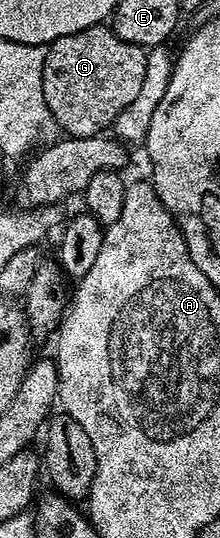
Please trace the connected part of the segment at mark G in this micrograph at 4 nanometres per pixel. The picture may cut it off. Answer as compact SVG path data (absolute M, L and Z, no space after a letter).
M107 24L90 26L50 43L45 56L43 87L45 104L49 104L56 127L72 138L110 131L122 109L142 92L147 58L144 47L121 40Z

